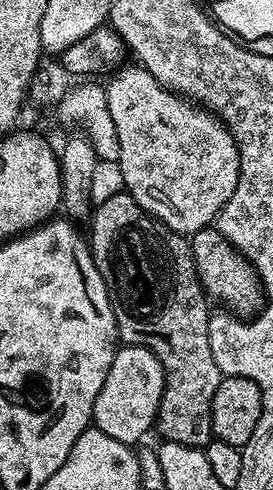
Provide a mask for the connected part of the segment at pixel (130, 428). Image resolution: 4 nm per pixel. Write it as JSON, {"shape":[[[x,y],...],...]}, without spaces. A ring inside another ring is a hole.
{"shape":[[[123,344],[116,351],[113,362],[109,366],[109,374],[105,374],[105,386],[101,386],[101,390],[97,396],[97,402],[91,415],[94,427],[100,428],[105,434],[109,434],[109,438],[117,438],[117,442],[132,446],[138,445],[140,443],[138,440],[150,428],[152,431],[156,427],[164,390],[165,374],[158,358],[149,350],[145,350],[136,344]]]}

